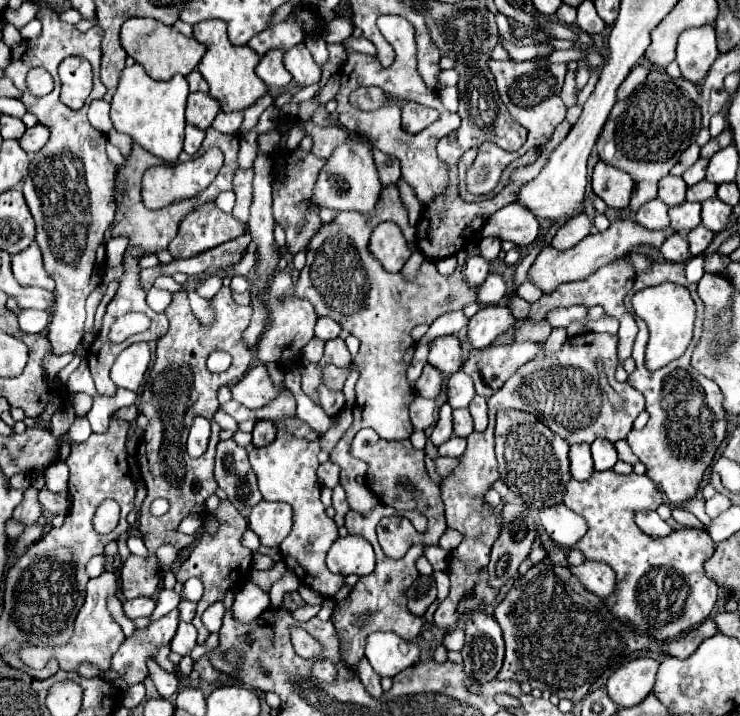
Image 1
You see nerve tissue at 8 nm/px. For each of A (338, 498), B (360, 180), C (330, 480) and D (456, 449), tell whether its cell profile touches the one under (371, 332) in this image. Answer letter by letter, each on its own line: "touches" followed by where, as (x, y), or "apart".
A: touches (345, 495)
B: touches (362, 211)
C: touches (338, 466)
D: apart

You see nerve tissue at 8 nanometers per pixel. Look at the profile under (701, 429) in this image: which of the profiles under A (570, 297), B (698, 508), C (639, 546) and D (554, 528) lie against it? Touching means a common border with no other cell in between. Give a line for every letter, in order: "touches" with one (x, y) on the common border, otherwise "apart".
A: touches (636, 335)
B: touches (687, 501)
C: touches (656, 484)
D: apart

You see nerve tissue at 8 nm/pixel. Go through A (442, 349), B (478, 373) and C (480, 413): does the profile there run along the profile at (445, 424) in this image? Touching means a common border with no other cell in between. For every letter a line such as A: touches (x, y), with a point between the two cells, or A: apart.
A: apart
B: apart
C: apart

